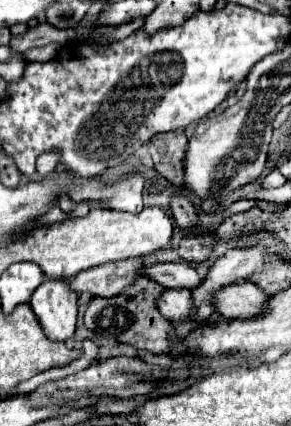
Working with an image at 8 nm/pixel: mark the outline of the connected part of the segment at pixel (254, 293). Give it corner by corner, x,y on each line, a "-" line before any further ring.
233,282
215,294
215,312
223,318
251,318
261,312
269,296
255,284

